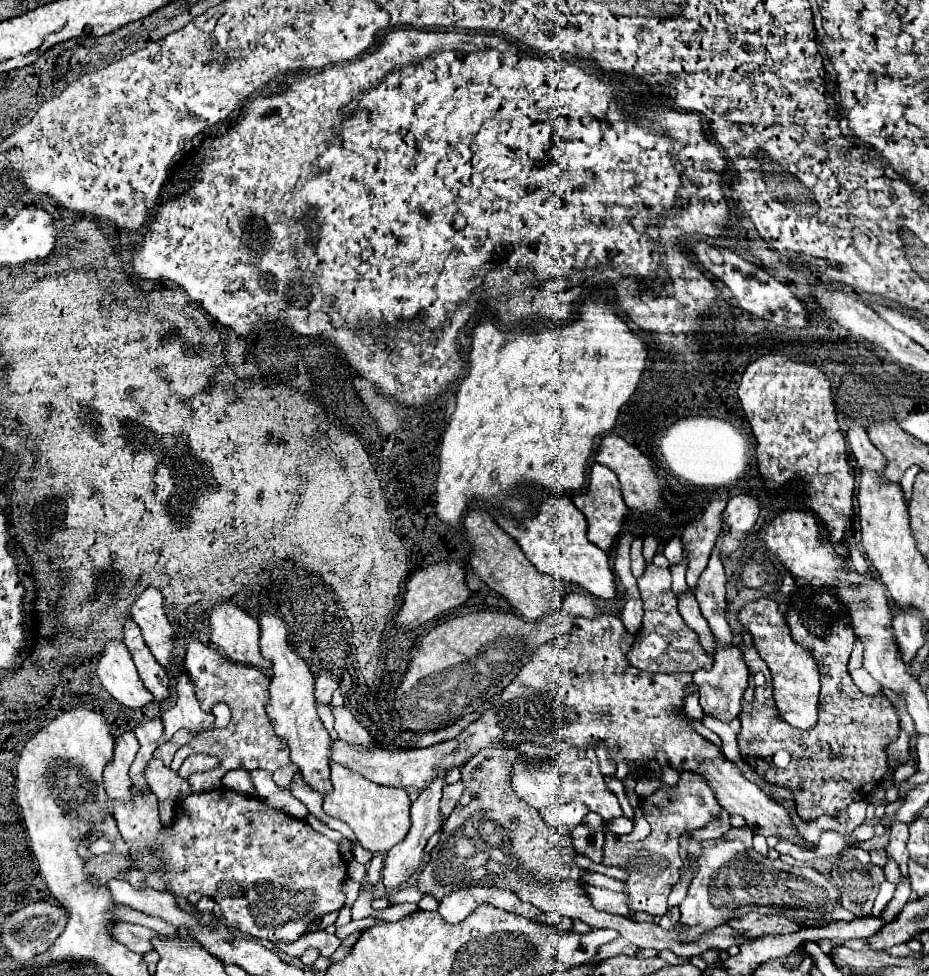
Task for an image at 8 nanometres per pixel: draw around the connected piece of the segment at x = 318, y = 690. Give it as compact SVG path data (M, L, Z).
M321 671L317 681L315 681L315 699L317 703L329 703L331 701L331 693L335 691L335 679L331 675L331 671Z

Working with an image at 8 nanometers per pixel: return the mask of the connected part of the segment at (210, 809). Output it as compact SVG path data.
M225 787L185 797L177 805L173 821L157 833L151 849L163 861L163 871L143 871L145 883L151 889L167 891L173 897L189 897L195 891L209 895L219 905L227 925L259 939L295 941L315 915L323 917L345 905L341 885L347 877L347 863L339 855L335 841L311 829L307 821L267 807L257 797L245 797Z

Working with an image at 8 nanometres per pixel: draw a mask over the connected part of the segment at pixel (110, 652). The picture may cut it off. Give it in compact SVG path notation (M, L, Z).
M107 641L97 655L97 677L101 685L125 707L143 709L153 701L153 695L139 679L131 655L121 641Z

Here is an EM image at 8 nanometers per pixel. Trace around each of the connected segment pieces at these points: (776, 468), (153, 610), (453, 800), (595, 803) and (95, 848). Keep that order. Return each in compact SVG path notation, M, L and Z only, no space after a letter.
M767 353L747 365L737 395L741 399L745 417L751 423L753 435L757 439L757 463L759 463L759 473L765 479L765 487L779 489L779 487L785 487L787 481L803 477L807 481L807 487L805 487L809 495L807 505L827 525L831 533L831 543L841 541L853 517L851 497L853 497L855 479L853 479L853 473L849 473L851 465L847 459L847 443L837 423L837 409L831 397L829 377L815 365L791 361L781 353Z
M147 587L131 603L131 619L139 625L145 645L151 649L153 657L167 665L173 657L173 627L163 611L163 597L157 589Z
M461 779L455 781L455 783L451 783L451 785L447 785L443 789L443 797L441 797L441 813L443 813L443 819L449 817L449 813L455 809L455 805L457 805L457 801L459 801L459 797L463 793L465 793L465 783Z
M523 755L521 761L515 763L511 785L515 785L517 797L527 801L535 809L543 809L543 807L549 807L549 805L555 805L555 803L581 801L593 813L599 813L605 821L611 821L611 819L623 815L615 793L607 789L605 777L599 771L599 763L595 763L591 759L579 759L579 761L569 763L569 765L561 765L561 769L557 769L557 767L553 769L553 765L547 765L547 761L541 759L541 757L527 757L527 759L533 759L533 761L525 761L525 757L527 755Z
M99 837L97 841L93 842L84 839L84 843L89 851L93 851L93 855L105 855L105 853L113 851L113 843L107 837Z

